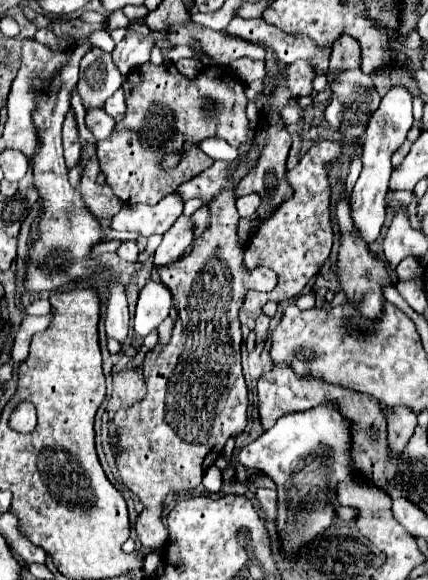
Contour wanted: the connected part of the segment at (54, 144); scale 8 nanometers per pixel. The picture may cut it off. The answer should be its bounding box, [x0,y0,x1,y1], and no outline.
[25,42,119,294]

